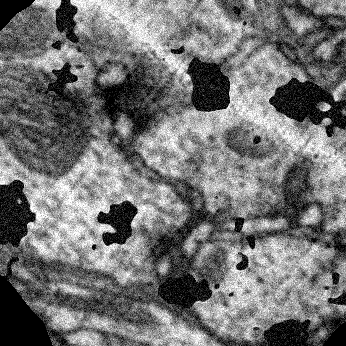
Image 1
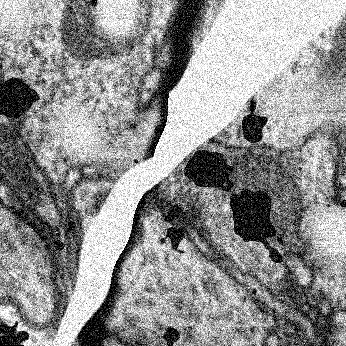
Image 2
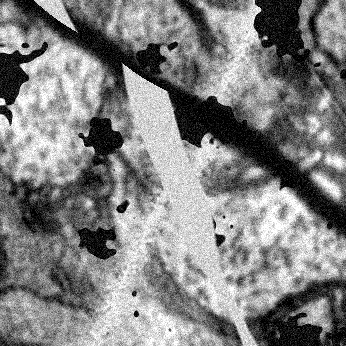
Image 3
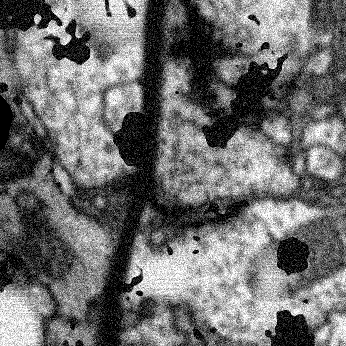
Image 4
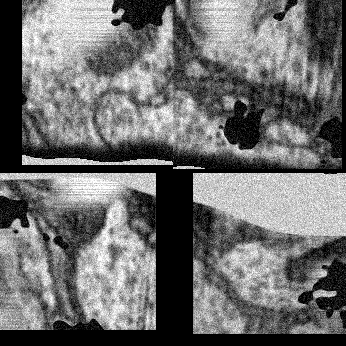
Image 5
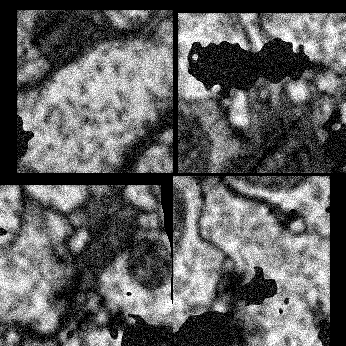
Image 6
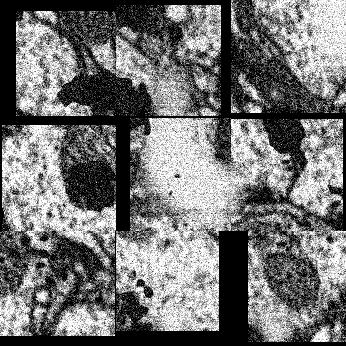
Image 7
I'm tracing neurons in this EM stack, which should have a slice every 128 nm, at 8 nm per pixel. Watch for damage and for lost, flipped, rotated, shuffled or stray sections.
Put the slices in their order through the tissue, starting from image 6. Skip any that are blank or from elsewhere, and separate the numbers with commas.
6, 3, 4, 5, 1, 7, 2

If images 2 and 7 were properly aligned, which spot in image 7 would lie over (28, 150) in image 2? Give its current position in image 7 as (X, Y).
(288, 74)

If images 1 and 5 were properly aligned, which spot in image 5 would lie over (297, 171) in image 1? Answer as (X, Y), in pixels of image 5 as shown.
(266, 240)

